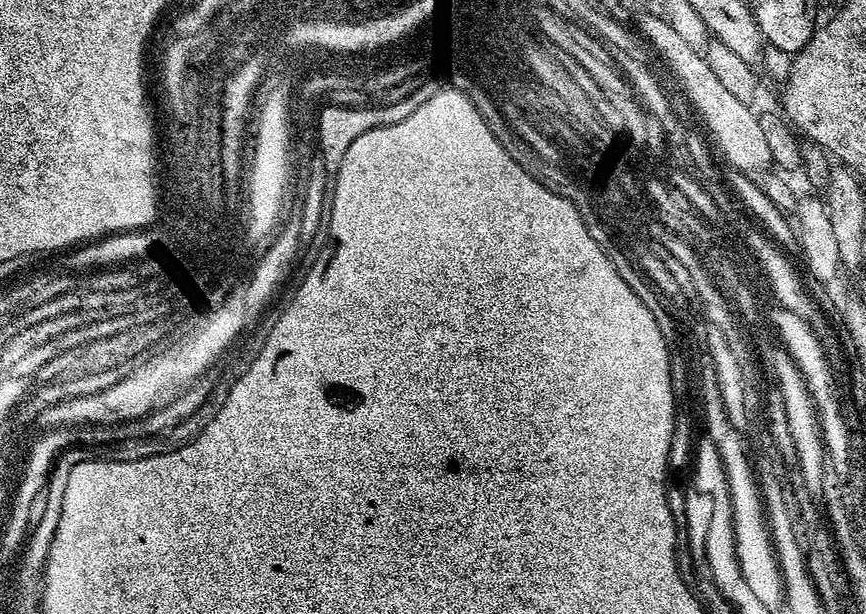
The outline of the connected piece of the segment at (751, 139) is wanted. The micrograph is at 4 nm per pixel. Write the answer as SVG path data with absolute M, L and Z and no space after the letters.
M644 10L639 13L640 32L639 35L652 43L652 48L672 67L672 72L676 75L678 83L684 87L684 92L688 95L690 103L696 107L698 115L704 119L706 127L712 131L712 136L716 139L716 144L720 147L720 152L732 163L731 167L735 171L753 174L756 170L773 163L769 145L765 135L759 125L759 115L749 105L738 102L727 90L722 87L722 82L718 82L718 77L714 70L710 70L707 59L695 48L689 46L685 40L674 31L674 26L670 26L667 18L652 10Z

